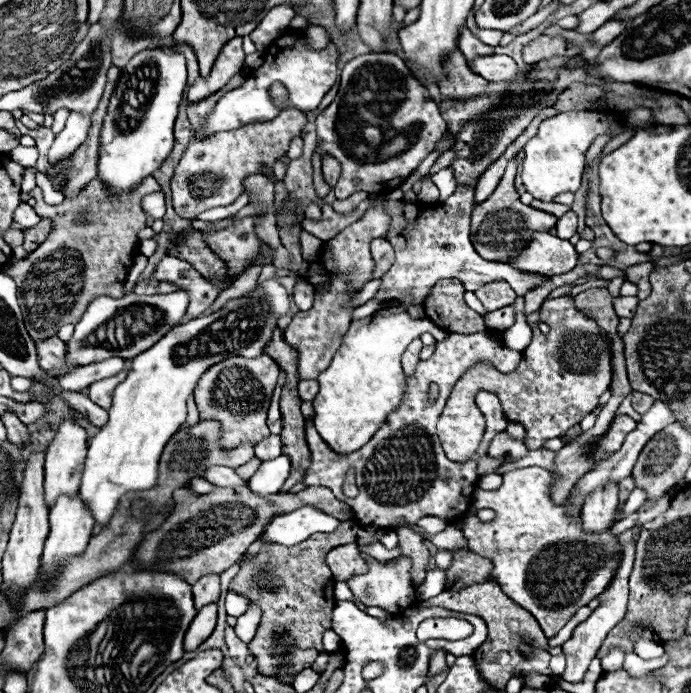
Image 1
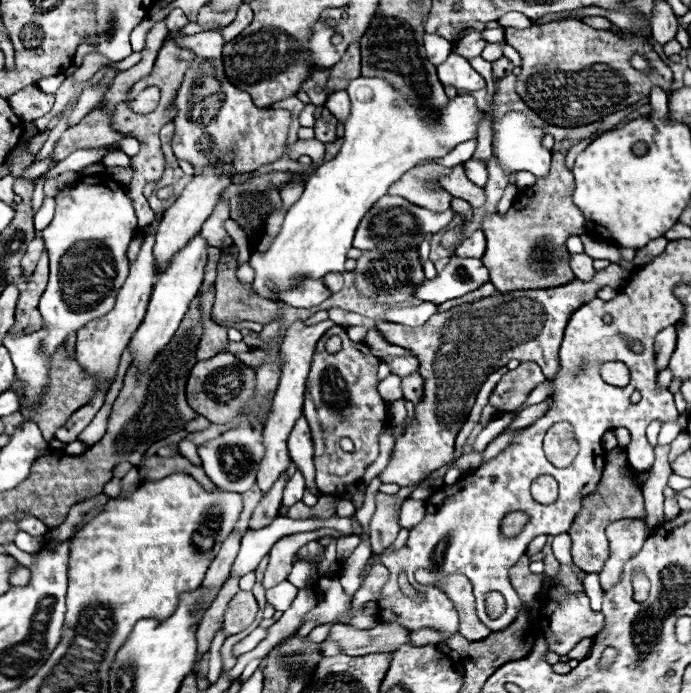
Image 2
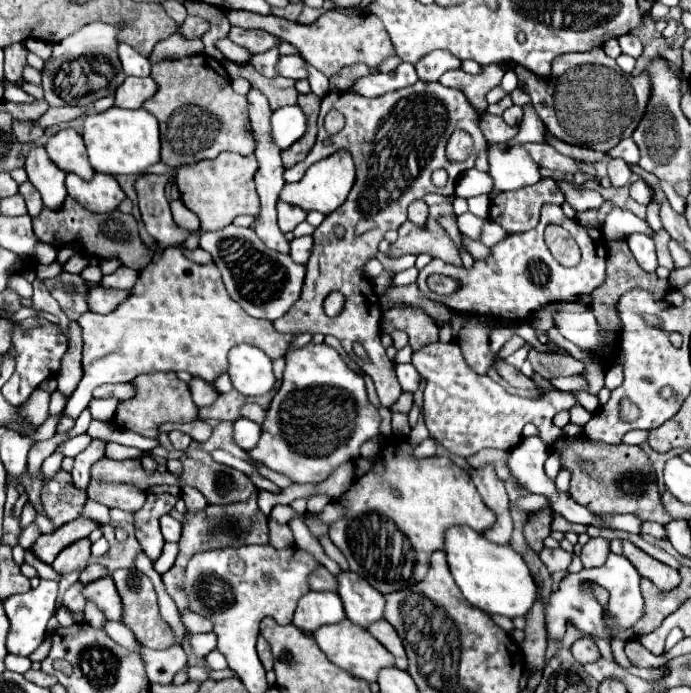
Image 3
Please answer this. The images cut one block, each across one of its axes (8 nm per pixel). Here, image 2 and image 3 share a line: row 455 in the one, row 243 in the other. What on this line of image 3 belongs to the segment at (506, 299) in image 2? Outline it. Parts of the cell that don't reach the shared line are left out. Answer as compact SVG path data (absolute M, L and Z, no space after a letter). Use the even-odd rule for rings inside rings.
M428 218L426 226L404 222L398 228L398 240L390 246L388 256L404 254L430 254L432 258L440 258L448 264L462 266L458 248L434 218Z

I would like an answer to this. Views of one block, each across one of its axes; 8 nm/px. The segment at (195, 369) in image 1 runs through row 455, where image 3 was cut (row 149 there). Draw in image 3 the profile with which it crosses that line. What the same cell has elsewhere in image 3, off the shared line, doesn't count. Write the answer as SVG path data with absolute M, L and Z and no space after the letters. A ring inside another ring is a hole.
M112 106L110 110L100 114L88 114L84 128L86 128L88 158L96 172L144 174L152 164L160 162L158 120L144 108L124 110L124 108Z

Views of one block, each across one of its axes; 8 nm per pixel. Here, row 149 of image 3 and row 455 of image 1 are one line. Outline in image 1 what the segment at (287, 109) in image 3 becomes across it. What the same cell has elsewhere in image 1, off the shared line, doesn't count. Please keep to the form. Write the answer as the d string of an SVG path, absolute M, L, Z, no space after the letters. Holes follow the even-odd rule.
M280 454L278 458L262 462L258 472L250 478L248 486L252 492L258 492L262 496L276 494L284 486L288 474L290 474L290 458L286 454Z

